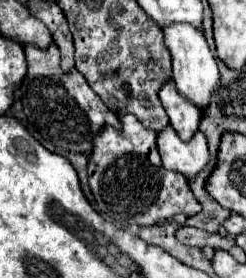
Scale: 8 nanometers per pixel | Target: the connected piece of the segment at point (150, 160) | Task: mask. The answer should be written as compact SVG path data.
M121 116L121 130L105 126L97 138L93 138L93 152L89 156L89 188L93 192L97 212L111 224L125 228L127 224L153 226L159 220L183 214L193 216L201 210L189 190L187 178L173 170L165 170L157 152L157 132L147 130L131 116Z

